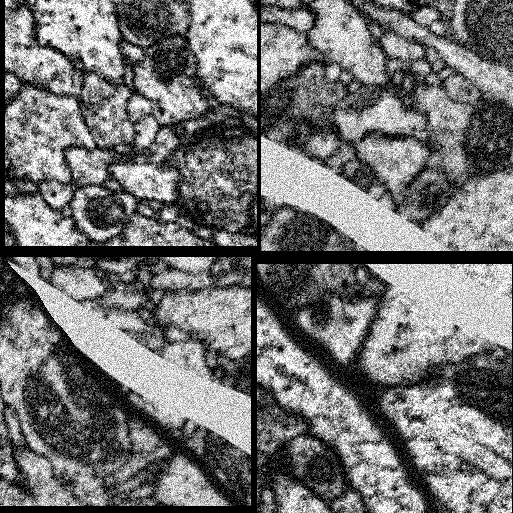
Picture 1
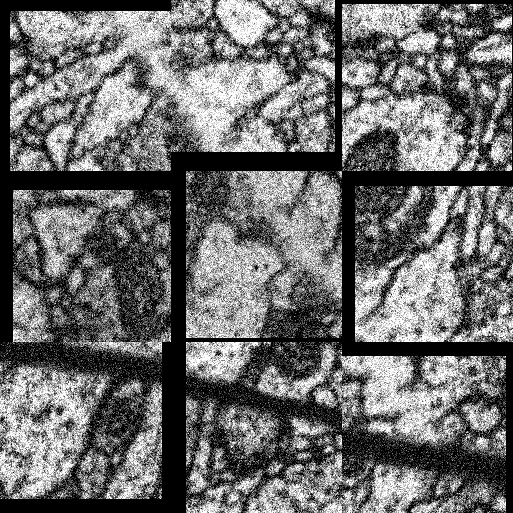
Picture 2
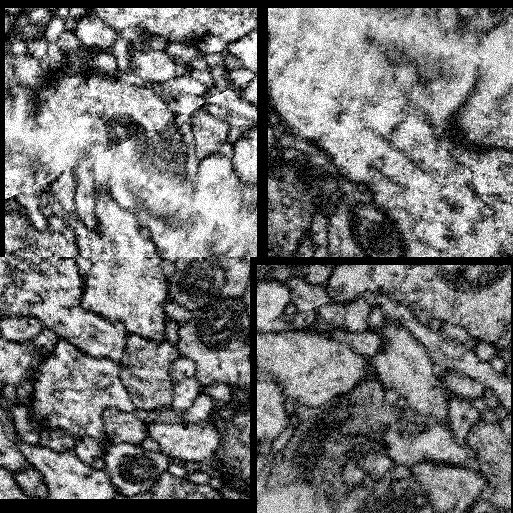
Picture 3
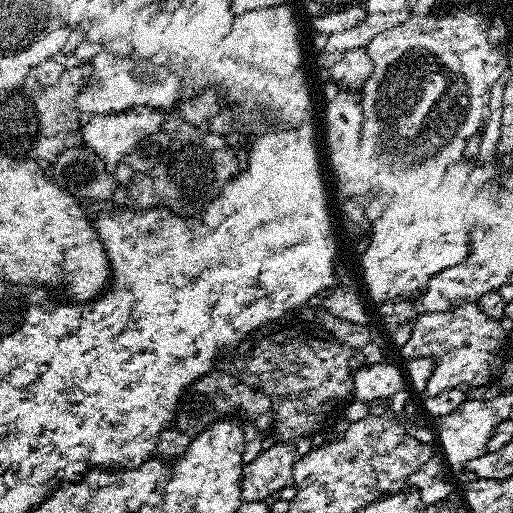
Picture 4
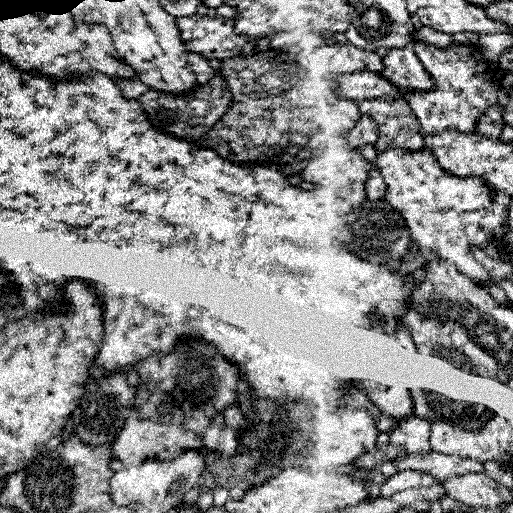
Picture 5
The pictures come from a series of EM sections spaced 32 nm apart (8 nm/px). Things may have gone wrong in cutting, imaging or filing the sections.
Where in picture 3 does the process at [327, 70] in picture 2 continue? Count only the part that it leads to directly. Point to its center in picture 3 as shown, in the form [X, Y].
[181, 85]

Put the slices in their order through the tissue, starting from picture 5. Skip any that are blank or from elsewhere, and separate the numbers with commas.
5, 4, 1, 3, 2

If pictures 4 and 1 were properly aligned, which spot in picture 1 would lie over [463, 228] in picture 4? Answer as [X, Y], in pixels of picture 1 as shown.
[36, 11]

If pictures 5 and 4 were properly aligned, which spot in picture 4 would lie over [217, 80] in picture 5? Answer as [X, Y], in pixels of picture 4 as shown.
[264, 426]

